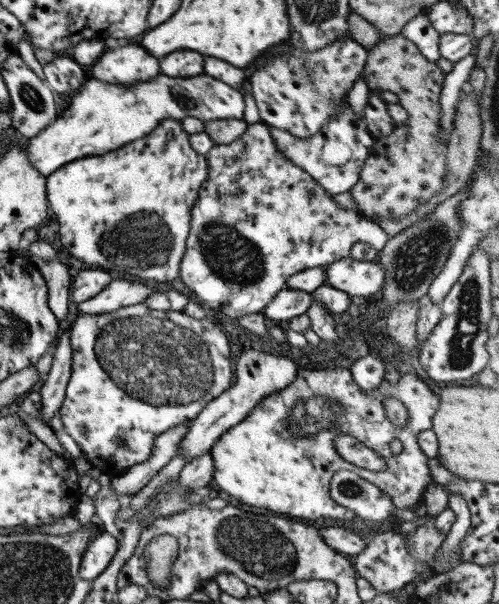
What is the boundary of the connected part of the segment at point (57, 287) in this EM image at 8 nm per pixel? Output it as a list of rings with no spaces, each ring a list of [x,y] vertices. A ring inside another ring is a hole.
[[[31,258],[31,262],[38,268],[47,286],[47,306],[58,321],[69,314],[71,277],[65,266],[57,258],[43,260]]]

